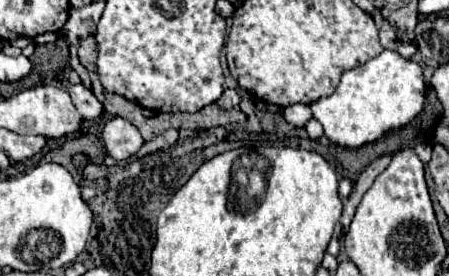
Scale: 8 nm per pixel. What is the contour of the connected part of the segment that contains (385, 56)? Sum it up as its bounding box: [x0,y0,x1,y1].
[310,50,424,148]

